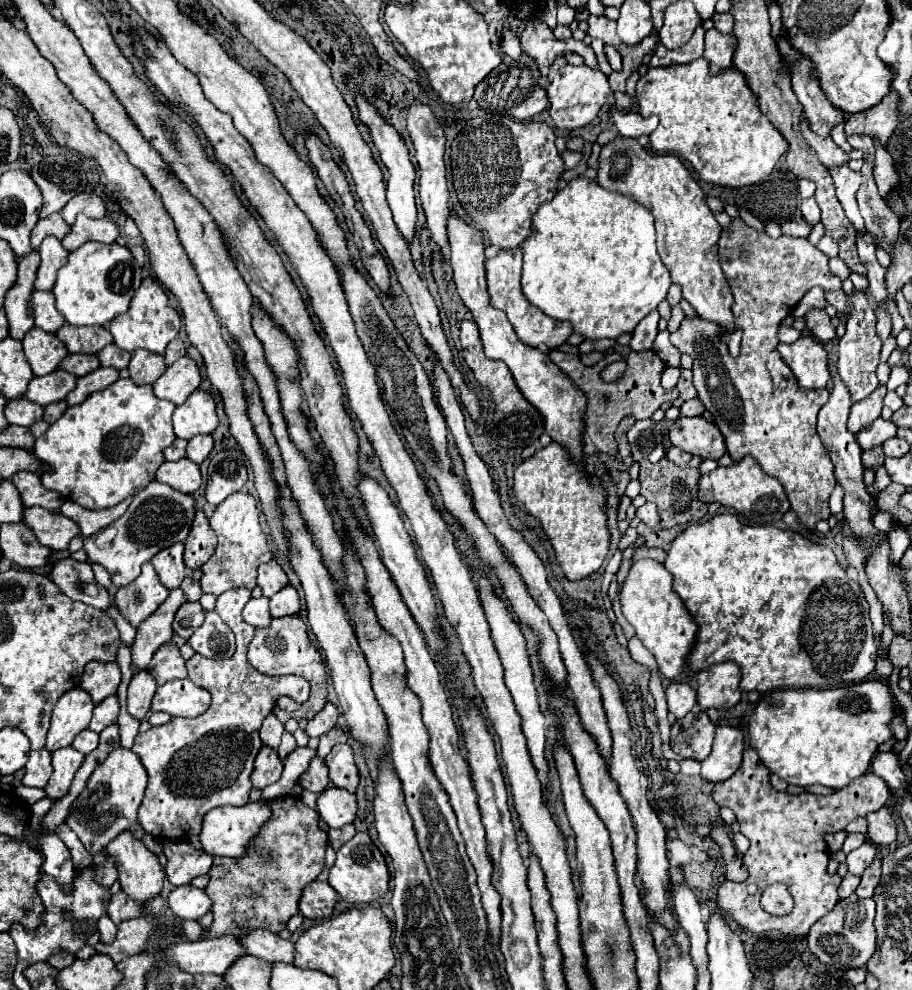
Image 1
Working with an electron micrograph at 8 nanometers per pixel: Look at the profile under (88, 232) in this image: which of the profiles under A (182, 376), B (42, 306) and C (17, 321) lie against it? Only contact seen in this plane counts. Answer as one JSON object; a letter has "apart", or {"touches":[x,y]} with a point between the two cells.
{"A":"apart","B":"apart","C":"apart"}

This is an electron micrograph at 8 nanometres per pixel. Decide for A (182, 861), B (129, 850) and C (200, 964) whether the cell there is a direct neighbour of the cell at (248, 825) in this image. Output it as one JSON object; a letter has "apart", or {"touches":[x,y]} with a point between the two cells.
{"A":{"touches":[207,852]},"B":"apart","C":"apart"}

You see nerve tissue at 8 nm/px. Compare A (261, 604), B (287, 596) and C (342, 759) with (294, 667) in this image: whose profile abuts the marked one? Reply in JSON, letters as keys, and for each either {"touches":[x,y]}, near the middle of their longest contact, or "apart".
{"A":{"touches":[265,626]},"B":{"touches":[285,615]},"C":"apart"}

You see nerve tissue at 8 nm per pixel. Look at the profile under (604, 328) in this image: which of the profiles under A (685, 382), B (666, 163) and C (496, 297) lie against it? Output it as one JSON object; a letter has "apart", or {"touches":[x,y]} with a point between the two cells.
{"A":"apart","B":{"touches":[652,216]},"C":{"touches":[536,305]}}

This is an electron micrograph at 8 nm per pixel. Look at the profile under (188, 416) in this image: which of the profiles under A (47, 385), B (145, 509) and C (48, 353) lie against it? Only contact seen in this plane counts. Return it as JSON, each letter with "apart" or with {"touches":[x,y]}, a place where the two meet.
{"A":"apart","B":"apart","C":"apart"}

